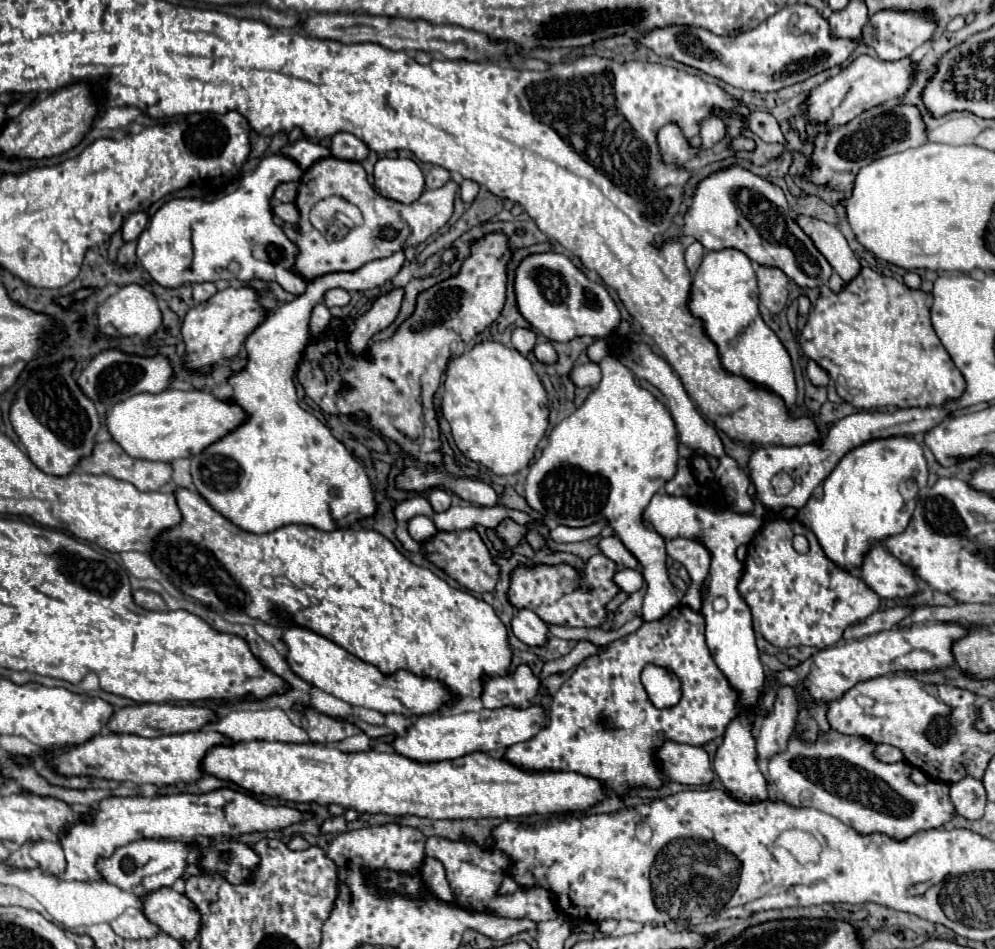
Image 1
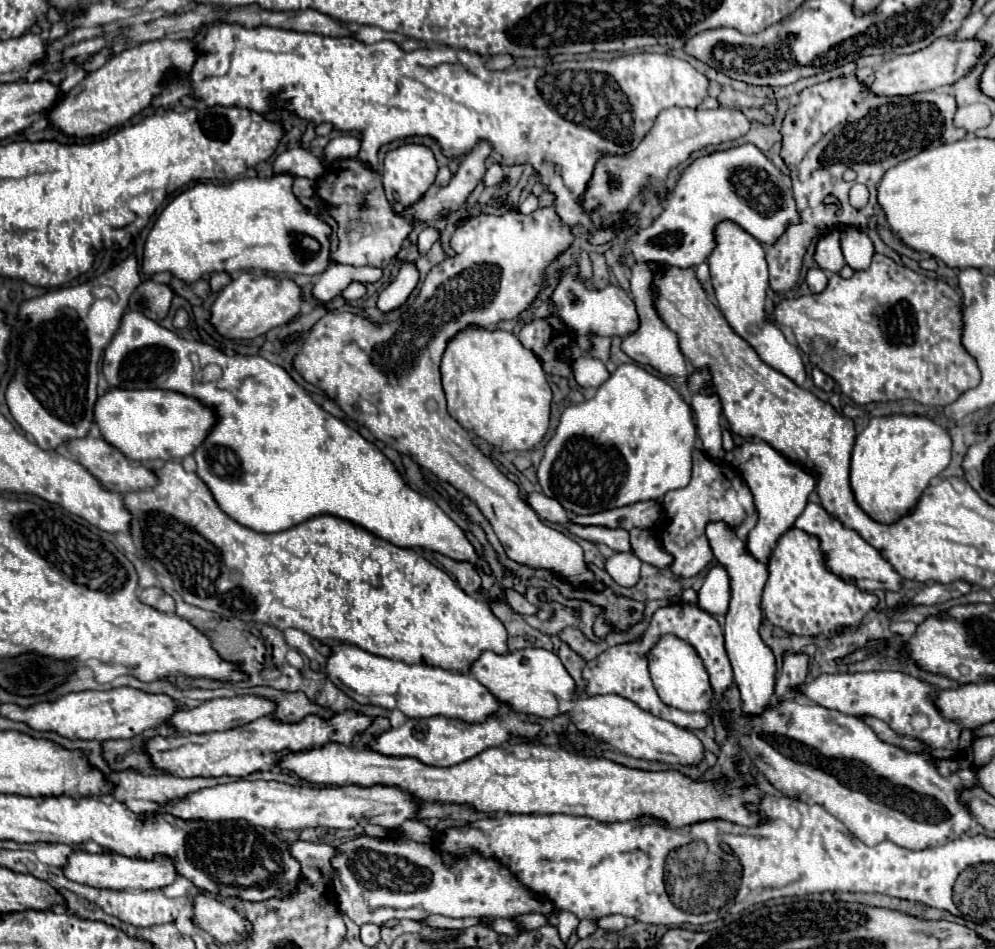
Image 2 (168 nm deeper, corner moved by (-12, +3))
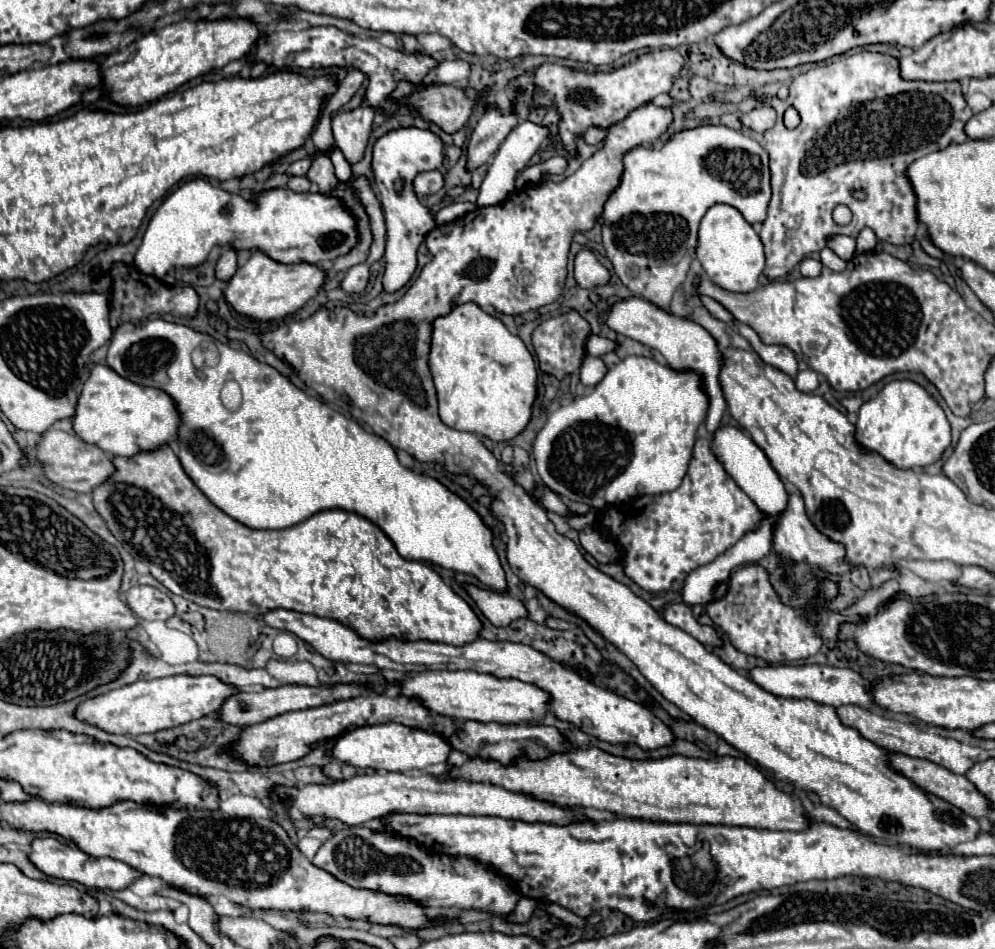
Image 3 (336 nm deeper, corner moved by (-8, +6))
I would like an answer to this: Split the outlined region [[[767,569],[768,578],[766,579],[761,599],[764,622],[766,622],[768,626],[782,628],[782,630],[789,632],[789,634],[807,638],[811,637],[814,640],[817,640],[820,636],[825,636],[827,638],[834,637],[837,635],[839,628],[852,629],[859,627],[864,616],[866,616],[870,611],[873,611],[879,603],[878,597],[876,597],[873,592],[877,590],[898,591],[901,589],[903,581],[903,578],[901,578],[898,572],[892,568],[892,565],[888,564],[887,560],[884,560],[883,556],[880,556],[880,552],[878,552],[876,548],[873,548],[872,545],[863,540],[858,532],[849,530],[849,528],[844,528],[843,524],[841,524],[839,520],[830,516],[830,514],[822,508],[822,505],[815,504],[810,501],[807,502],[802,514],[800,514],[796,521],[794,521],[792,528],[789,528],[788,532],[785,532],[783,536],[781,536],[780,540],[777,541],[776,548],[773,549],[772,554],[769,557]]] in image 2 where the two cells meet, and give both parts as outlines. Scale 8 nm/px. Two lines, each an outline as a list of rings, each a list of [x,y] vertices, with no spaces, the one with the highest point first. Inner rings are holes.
[[[808,501],[792,528],[800,529],[818,539],[820,552],[823,552],[824,567],[836,576],[840,576],[844,582],[855,584],[859,590],[868,591],[868,593],[877,590],[901,589],[903,578],[891,564],[888,564],[887,560],[884,560],[883,556],[880,556],[880,552],[863,540],[858,532],[844,528],[839,520],[830,516],[822,508],[822,505]]]
[[[789,528],[776,543],[767,563],[768,578],[766,579],[761,599],[763,619],[768,626],[782,628],[795,636],[811,637],[814,640],[825,636],[834,637],[839,628],[856,628],[861,625],[862,619],[873,611],[879,603],[874,593],[859,590],[855,584],[844,582],[824,567],[823,552],[820,552],[819,542],[815,536],[797,528]]]

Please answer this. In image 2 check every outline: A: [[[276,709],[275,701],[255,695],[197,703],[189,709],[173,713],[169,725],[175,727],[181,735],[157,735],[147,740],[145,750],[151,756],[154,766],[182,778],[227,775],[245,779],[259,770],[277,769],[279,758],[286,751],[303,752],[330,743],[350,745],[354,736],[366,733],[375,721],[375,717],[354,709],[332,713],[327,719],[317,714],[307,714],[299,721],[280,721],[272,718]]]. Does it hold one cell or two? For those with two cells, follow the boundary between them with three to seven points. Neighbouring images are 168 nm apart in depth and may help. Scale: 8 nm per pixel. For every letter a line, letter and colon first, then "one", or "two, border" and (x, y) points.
A: two, border (271, 718), (269, 716), (262, 716), (248, 723), (225, 730), (181, 733)

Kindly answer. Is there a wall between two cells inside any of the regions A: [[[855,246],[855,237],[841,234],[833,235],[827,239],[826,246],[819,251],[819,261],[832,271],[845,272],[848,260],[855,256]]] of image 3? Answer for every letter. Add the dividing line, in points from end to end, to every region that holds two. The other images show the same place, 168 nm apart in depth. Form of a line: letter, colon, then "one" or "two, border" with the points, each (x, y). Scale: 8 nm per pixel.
A: two, border (824, 247), (828, 246), (846, 262)

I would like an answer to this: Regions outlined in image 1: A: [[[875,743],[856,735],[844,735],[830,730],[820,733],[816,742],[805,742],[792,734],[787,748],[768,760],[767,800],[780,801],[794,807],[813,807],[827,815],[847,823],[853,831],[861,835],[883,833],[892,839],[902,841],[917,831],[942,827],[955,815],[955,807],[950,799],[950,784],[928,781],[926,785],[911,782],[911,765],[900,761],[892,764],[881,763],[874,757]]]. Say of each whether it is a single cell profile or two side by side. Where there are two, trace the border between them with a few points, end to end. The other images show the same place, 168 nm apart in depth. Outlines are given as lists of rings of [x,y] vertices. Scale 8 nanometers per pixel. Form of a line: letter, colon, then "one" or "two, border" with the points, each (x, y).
A: one

